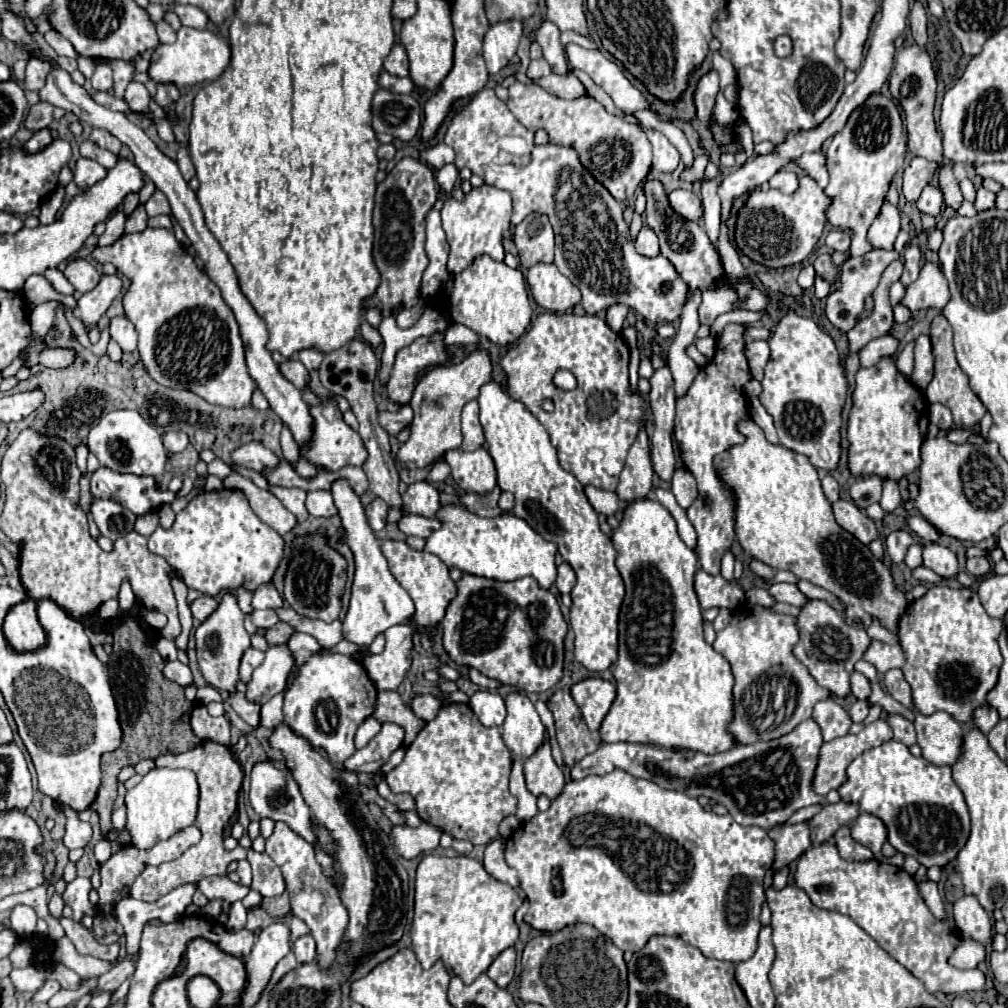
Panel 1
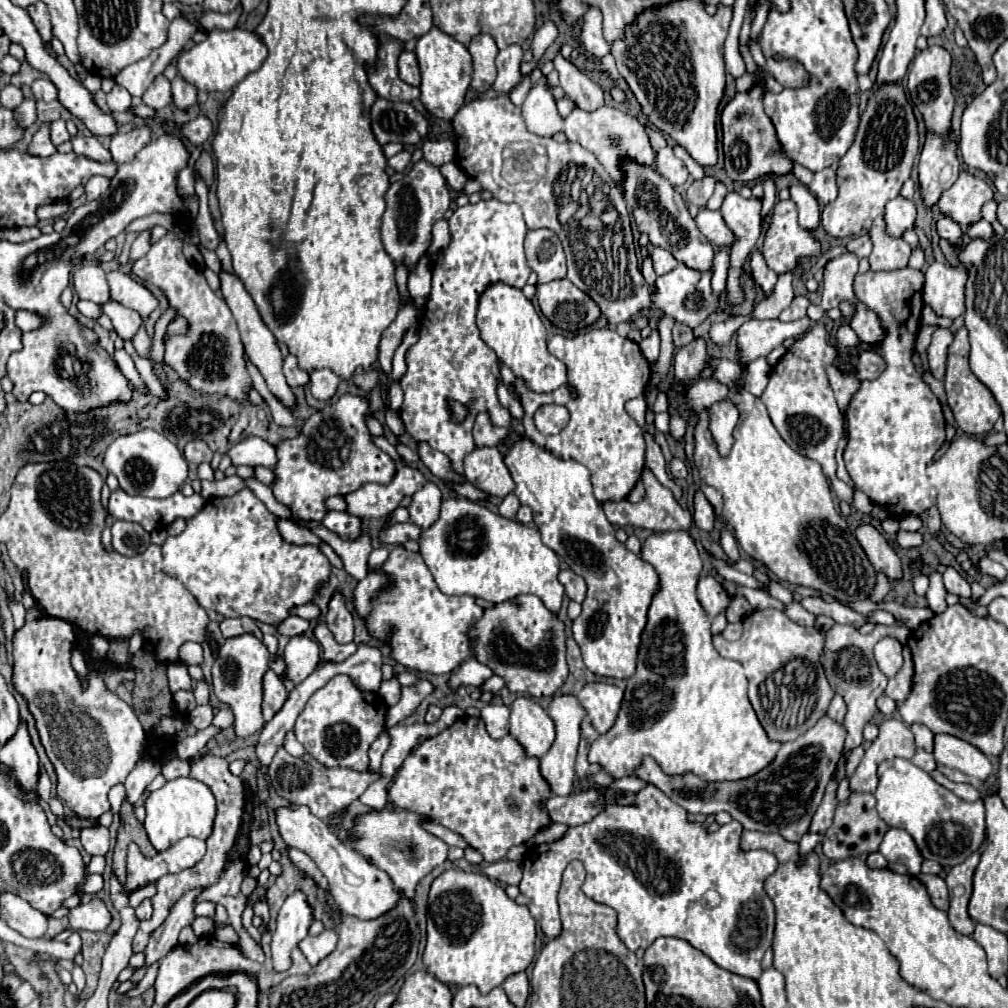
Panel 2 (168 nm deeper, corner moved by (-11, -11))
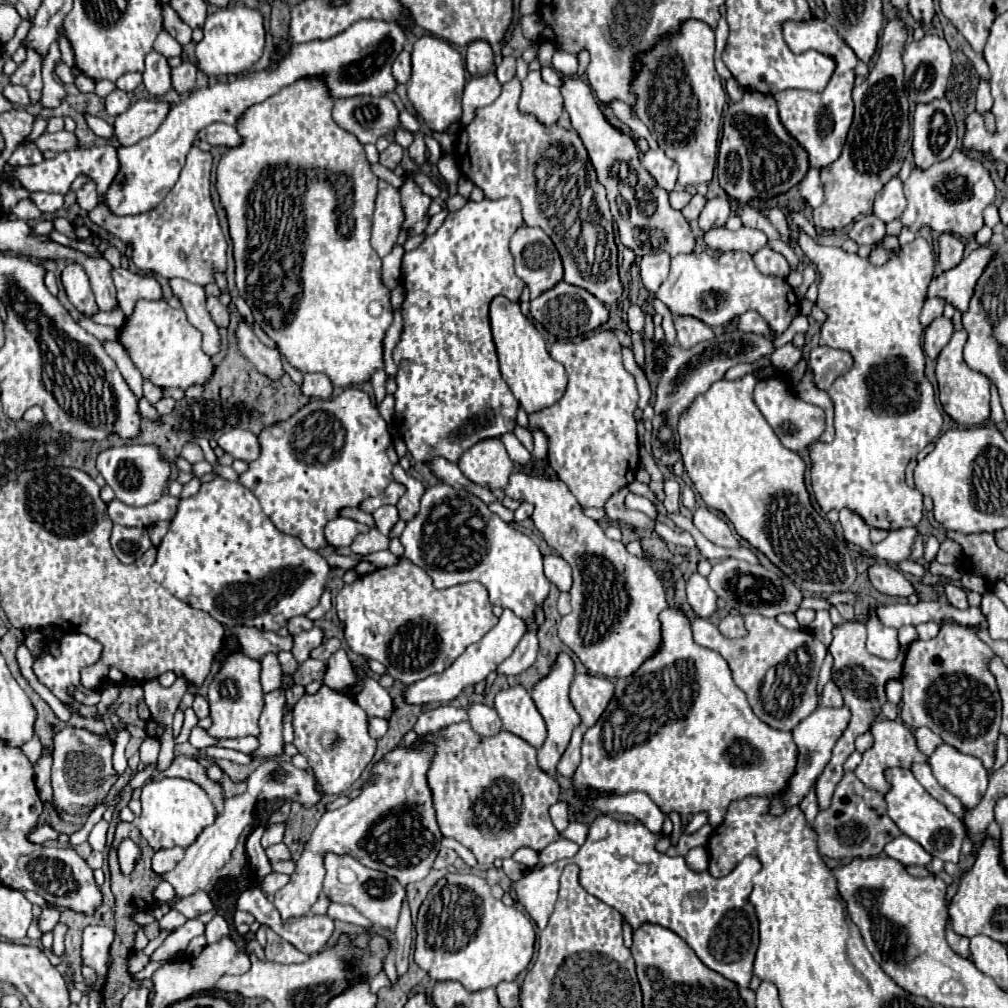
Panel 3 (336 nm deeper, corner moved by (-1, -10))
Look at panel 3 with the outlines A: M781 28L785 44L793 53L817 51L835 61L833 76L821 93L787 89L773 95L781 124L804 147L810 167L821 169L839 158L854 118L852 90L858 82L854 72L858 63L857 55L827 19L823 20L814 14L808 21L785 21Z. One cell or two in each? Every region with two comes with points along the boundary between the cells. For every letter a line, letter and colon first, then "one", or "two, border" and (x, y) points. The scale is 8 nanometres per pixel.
A: one

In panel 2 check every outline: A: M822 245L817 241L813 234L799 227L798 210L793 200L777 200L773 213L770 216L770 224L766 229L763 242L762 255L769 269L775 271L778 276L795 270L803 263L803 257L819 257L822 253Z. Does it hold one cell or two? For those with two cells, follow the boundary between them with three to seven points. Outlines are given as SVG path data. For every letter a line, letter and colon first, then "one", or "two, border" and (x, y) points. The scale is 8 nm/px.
A: one

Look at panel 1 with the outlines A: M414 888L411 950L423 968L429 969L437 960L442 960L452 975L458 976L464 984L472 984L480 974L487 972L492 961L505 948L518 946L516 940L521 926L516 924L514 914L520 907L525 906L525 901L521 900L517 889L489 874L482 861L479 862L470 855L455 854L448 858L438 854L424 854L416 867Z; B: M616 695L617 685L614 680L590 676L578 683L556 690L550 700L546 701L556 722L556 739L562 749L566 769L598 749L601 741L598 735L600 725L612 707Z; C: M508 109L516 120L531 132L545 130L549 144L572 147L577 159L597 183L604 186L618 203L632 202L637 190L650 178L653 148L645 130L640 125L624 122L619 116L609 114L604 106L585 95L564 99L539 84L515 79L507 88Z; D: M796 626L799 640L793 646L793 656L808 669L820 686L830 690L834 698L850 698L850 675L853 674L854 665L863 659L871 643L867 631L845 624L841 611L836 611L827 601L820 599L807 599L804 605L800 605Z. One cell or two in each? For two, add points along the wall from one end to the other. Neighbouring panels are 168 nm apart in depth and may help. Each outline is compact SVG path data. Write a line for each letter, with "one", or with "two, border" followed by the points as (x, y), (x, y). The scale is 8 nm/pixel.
A: one
B: two, border (568, 687), (569, 694), (579, 708), (587, 727), (591, 732), (597, 734)
C: one
D: one

